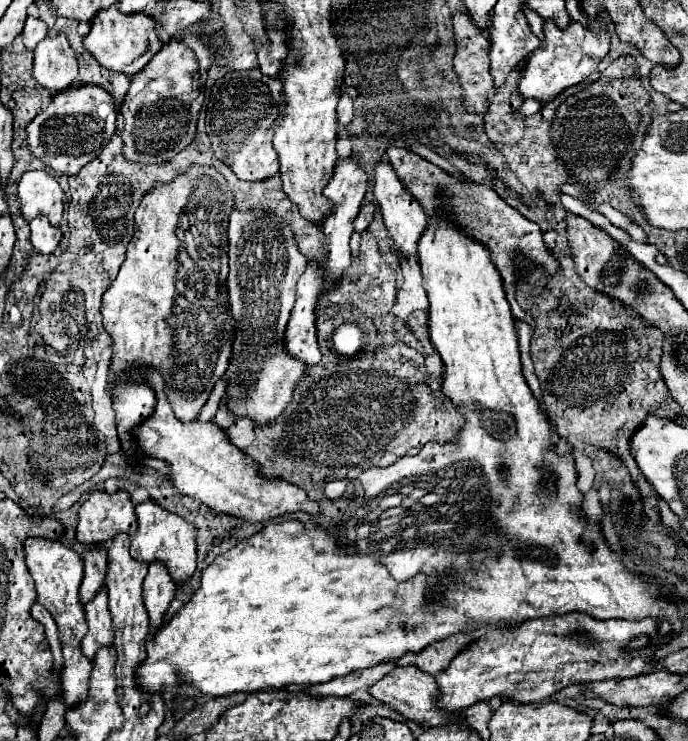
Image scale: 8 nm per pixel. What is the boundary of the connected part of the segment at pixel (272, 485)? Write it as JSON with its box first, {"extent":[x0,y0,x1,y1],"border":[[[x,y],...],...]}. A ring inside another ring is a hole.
{"extent":[136,370,318,522],"border":[[[144,370],[142,380],[152,384],[158,404],[154,414],[136,430],[138,446],[142,446],[142,450],[152,458],[170,462],[170,478],[182,494],[204,502],[216,512],[234,514],[250,522],[262,522],[264,518],[274,518],[298,510],[318,512],[318,504],[312,502],[302,488],[290,482],[264,480],[258,476],[258,466],[252,462],[252,458],[246,458],[240,448],[232,446],[222,428],[214,422],[180,422],[164,396],[160,374],[154,374],[154,370]]]}

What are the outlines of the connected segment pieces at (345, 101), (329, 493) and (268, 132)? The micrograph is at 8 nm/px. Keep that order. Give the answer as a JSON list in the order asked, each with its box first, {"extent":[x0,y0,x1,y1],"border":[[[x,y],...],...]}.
[{"extent":[337,94,354,124],"border":[[[342,94],[337,106],[337,117],[340,124],[348,124],[354,116],[354,106],[351,97],[348,94]]]},{"extent":[324,480,352,500],"border":[[[334,480],[334,482],[328,482],[326,488],[324,488],[324,496],[330,498],[330,500],[338,500],[342,498],[342,494],[352,486],[350,480]]]},{"extent":[206,70,282,182],"border":[[[230,70],[212,88],[210,106],[206,108],[206,134],[220,162],[232,168],[240,180],[262,182],[278,174],[280,162],[272,148],[274,122],[282,114],[282,82],[254,70]]]}]

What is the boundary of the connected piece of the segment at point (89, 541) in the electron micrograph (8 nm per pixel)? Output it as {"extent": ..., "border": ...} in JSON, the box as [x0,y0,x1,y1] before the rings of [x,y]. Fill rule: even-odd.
{"extent":[76,490,136,546],"border":[[[96,490],[80,508],[76,538],[82,546],[104,546],[120,532],[134,534],[136,526],[136,514],[128,492],[118,490],[108,494]]]}

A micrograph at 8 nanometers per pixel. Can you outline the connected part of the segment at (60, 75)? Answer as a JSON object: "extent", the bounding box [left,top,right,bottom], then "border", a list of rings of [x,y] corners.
{"extent":[32,36,78,94],"border":[[[66,36],[44,38],[36,46],[32,76],[42,88],[54,94],[74,84],[78,76],[78,60]]]}

